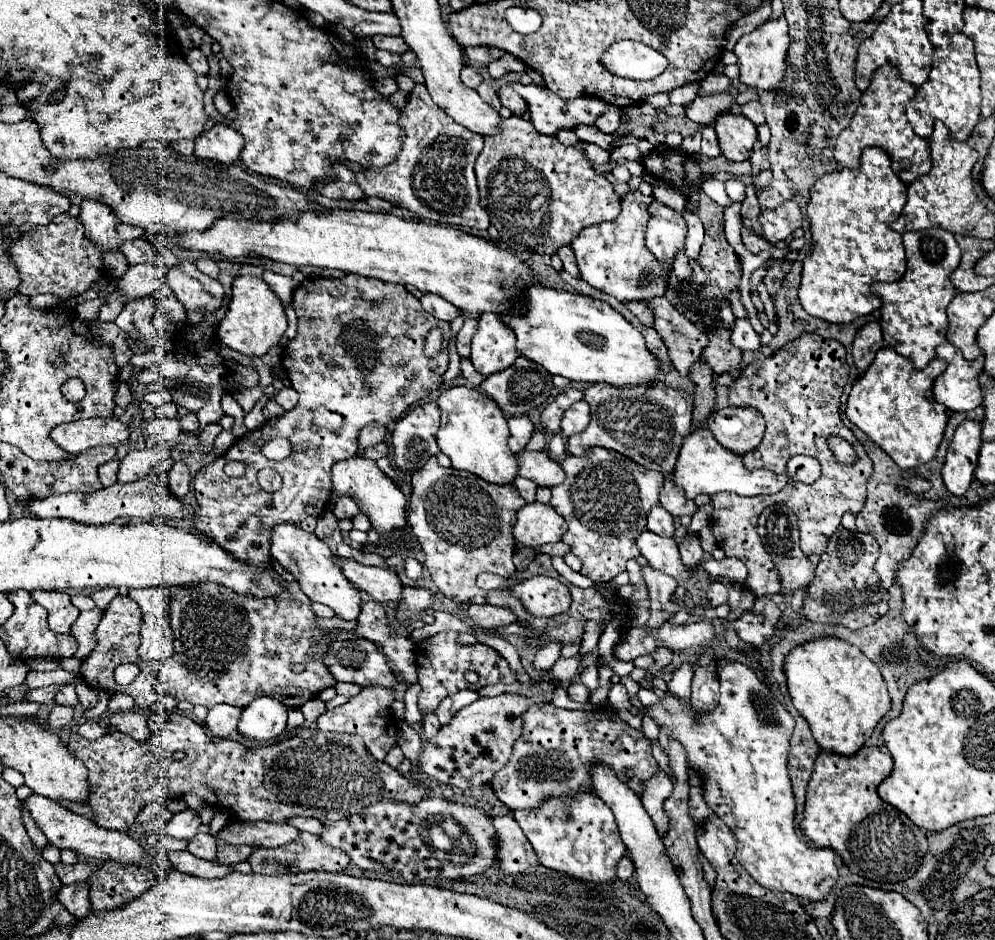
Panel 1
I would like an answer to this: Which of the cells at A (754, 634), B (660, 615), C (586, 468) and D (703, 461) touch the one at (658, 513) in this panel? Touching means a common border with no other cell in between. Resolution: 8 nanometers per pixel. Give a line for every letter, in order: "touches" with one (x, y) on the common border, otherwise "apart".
A: apart
B: apart
C: touches (648, 514)
D: apart

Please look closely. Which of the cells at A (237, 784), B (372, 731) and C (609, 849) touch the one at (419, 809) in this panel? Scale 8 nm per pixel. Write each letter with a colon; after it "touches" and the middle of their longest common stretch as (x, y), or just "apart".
A: touches (373, 803)
B: apart
C: apart

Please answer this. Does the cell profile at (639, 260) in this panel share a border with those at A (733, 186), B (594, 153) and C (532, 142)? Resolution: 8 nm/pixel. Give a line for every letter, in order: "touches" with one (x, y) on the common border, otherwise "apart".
A: apart
B: apart
C: touches (598, 223)

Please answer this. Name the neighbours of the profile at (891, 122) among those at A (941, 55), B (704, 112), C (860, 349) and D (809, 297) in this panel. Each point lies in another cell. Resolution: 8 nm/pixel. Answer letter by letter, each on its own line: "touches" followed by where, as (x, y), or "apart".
A: touches (910, 122)
B: apart
C: apart
D: touches (886, 153)

